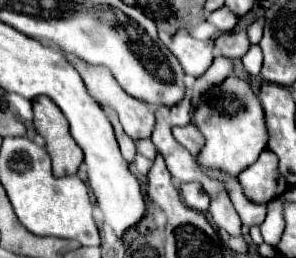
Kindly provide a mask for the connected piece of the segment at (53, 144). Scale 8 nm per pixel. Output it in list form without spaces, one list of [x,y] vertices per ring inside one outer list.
[[[36,97],[34,107],[34,125],[36,131],[46,139],[46,151],[52,157],[52,169],[56,177],[72,175],[84,161],[84,153],[74,143],[70,127],[60,107],[50,97]]]

